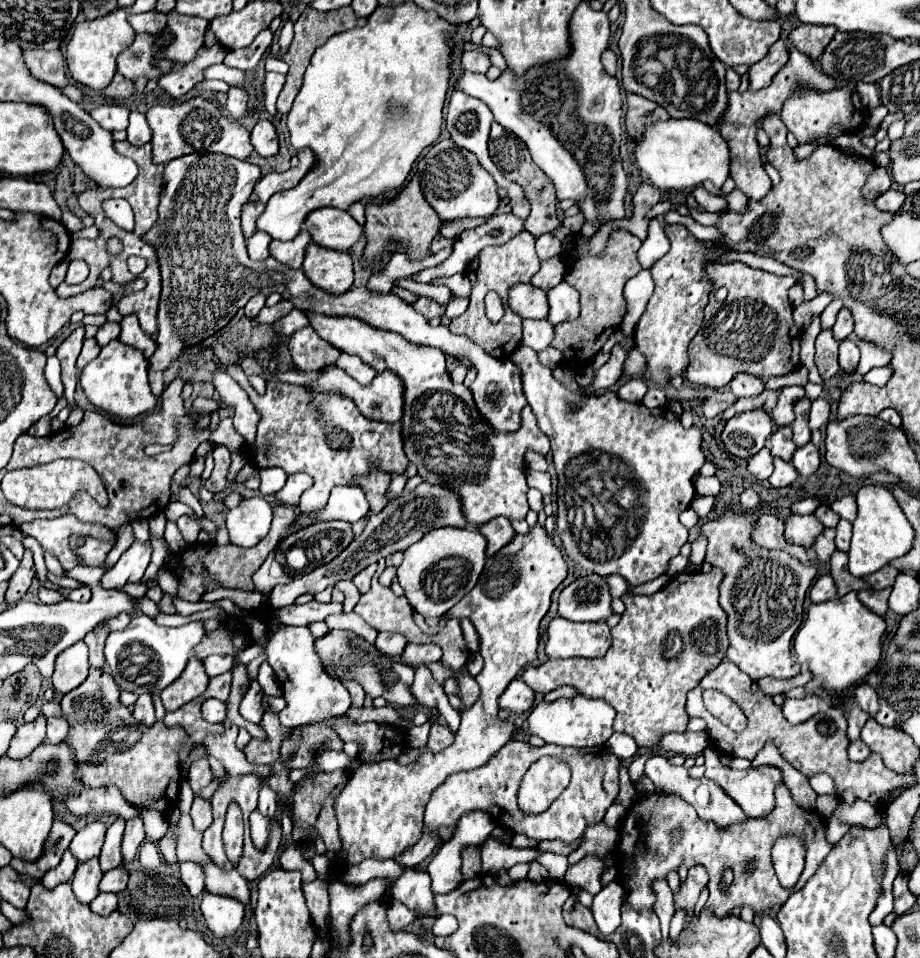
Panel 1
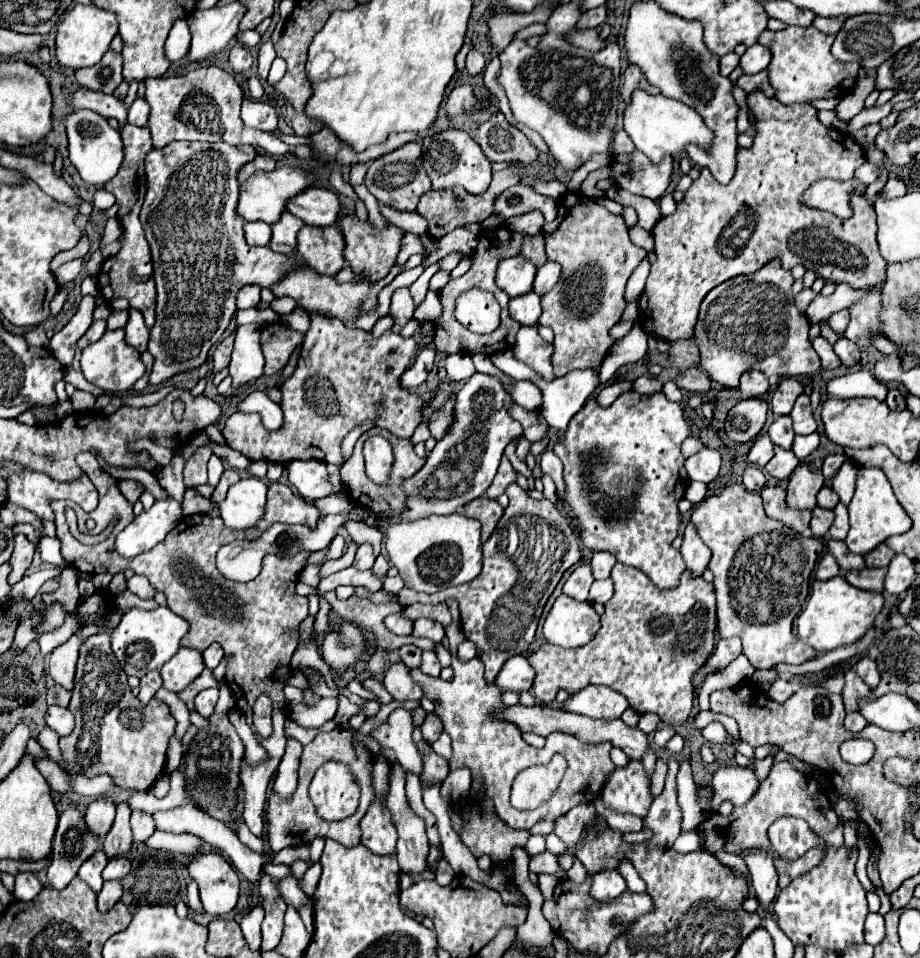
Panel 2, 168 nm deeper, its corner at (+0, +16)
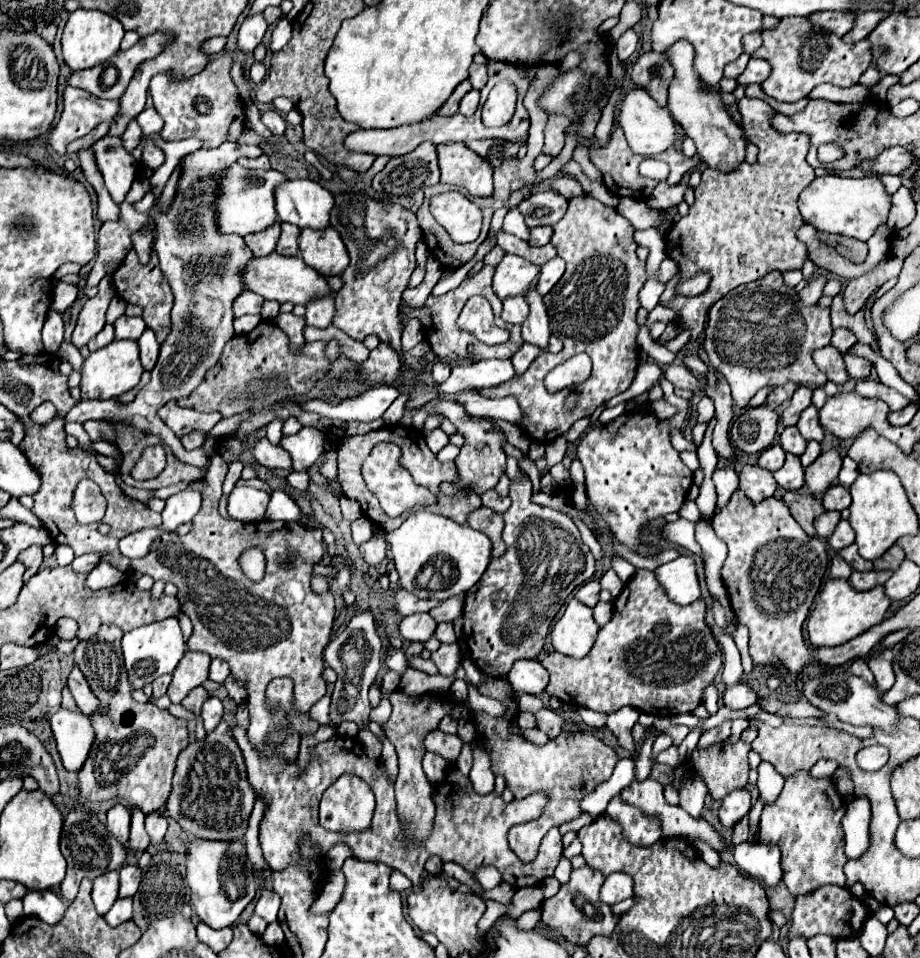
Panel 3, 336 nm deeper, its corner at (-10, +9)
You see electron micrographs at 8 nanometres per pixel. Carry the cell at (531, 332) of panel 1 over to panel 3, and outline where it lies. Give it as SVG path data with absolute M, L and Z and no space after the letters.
M522 295L516 297L506 297L502 301L502 321L506 323L522 323L528 317L528 303Z

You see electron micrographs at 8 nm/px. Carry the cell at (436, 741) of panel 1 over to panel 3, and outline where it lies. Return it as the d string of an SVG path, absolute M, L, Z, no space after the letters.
M434 729L426 735L426 741L424 741L426 749L444 757L446 761L456 761L458 755L460 755L460 749L462 749L462 741L458 735L448 735L440 729Z

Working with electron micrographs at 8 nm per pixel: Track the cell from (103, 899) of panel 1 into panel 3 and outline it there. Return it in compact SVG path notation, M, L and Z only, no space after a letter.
M118 899L112 909L104 915L104 919L108 921L108 925L112 927L118 927L126 921L132 919L132 899Z

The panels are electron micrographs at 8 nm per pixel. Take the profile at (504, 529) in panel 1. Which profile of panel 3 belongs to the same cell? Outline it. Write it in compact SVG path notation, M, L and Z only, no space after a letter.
M480 507L476 511L472 511L468 515L468 521L466 521L472 529L476 531L482 531L484 535L488 535L490 543L492 543L492 555L490 559L498 559L506 553L506 545L502 541L502 529L504 529L504 519L500 513L488 509L488 507Z

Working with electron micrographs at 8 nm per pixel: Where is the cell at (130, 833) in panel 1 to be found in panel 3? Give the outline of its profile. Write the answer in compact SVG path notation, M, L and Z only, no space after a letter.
M152 813L146 817L146 831L152 839L152 843L162 843L164 835L166 835L166 829L168 829L168 819L166 815L162 813Z

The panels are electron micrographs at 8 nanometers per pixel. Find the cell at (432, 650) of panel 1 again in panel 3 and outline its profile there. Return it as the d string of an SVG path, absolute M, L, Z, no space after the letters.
M448 621L448 623L438 623L434 637L436 637L440 643L454 643L454 641L456 641L456 635L454 635L452 623L450 623L450 621Z

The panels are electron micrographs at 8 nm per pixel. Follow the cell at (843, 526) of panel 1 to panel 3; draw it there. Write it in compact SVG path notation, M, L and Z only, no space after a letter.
M846 519L840 521L838 527L834 529L834 533L832 533L826 541L828 541L828 545L830 545L834 551L840 551L840 549L852 545L852 543L854 543L854 531L852 531L850 523L848 523Z

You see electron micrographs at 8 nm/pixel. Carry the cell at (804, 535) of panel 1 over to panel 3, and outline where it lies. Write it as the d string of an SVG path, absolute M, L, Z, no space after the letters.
M830 449L820 453L820 457L806 467L806 485L816 495L822 495L838 477L842 467L842 455L838 449Z

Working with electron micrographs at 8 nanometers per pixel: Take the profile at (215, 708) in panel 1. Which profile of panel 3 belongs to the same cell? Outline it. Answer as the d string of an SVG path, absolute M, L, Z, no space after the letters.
M208 697L202 705L202 723L204 723L204 729L206 733L212 733L216 729L216 725L222 721L222 715L224 715L224 707L222 707L222 701L218 697Z

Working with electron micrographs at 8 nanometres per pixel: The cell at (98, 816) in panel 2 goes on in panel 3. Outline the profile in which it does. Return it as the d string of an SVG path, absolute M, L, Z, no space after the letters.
M114 805L108 811L106 827L116 839L120 839L120 843L126 843L130 837L130 809L124 805Z

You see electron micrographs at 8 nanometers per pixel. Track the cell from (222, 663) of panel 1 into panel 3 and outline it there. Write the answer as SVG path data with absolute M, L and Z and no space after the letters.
M212 659L208 679L216 681L216 683L222 683L222 681L224 681L228 675L230 675L230 667L228 667L228 663L224 663L222 659Z

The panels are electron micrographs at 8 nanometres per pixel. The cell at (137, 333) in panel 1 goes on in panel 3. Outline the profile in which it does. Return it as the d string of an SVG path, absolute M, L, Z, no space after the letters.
M152 329L144 331L144 335L138 339L138 345L140 345L140 361L142 361L144 369L152 371L152 367L156 365L158 353L160 353L160 343L152 335Z

